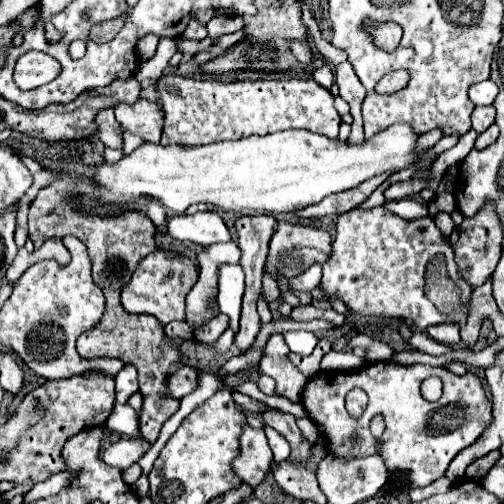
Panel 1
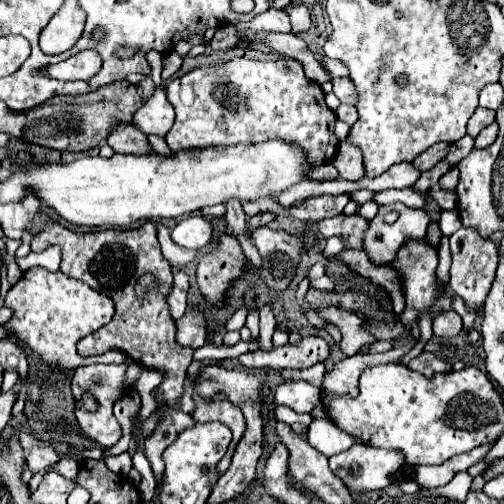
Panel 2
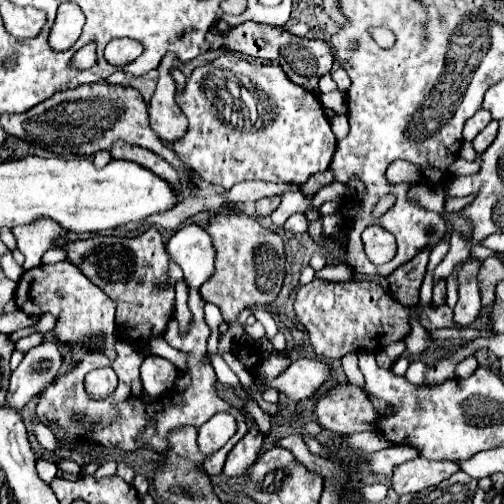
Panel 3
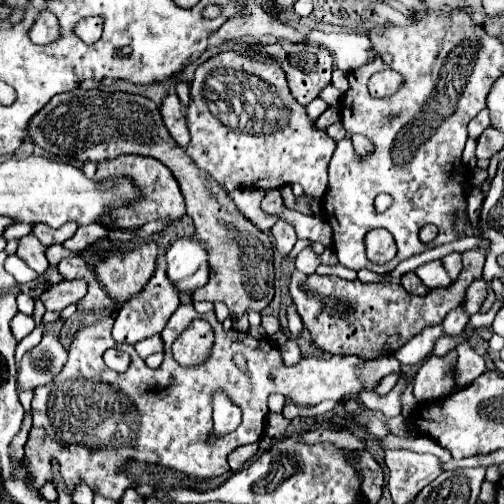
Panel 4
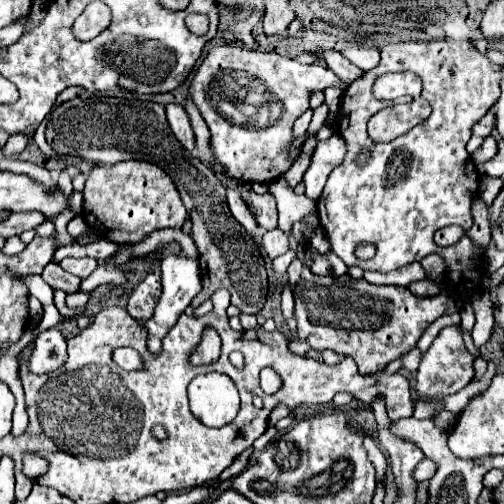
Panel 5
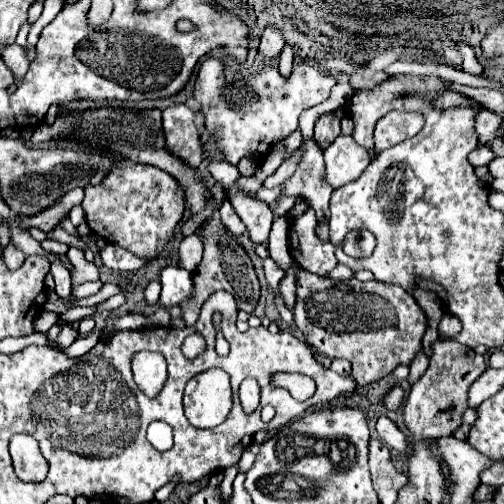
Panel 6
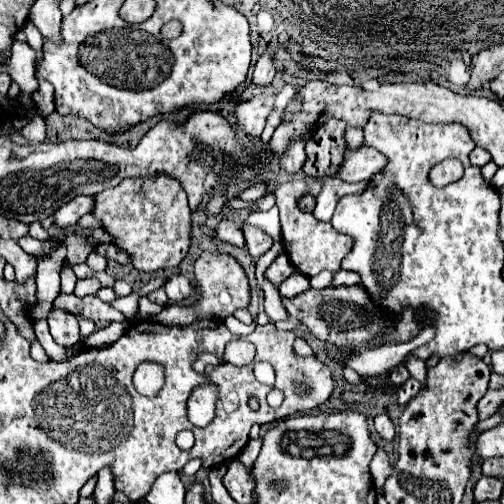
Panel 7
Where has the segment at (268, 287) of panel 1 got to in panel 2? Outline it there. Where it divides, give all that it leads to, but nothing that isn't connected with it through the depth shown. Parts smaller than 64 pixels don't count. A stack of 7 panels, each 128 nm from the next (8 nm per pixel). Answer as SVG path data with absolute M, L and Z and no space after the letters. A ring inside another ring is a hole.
M264 304L260 308L260 350L270 350L272 346L272 334L276 330L276 318L270 304Z

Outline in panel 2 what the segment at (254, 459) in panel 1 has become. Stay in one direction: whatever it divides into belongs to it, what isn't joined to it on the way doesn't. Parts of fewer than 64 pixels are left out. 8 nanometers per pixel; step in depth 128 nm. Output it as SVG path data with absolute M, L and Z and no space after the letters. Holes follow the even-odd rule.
M194 394L194 400L196 400L196 412L192 414L194 421L200 423L206 423L209 421L220 421L226 424L232 431L232 442L230 442L230 448L228 448L228 454L218 462L218 470L220 472L226 472L228 470L228 464L232 460L232 454L238 446L238 440L242 440L244 436L244 428L246 428L246 420L242 416L242 412L230 404L230 402L216 402L216 404L206 404L206 398Z

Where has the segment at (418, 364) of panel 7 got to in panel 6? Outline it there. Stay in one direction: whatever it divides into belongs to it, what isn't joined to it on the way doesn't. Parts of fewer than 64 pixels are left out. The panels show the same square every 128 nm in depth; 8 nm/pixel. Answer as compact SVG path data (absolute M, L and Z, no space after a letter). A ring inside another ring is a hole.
M298 264L292 266L296 274L296 306L294 306L294 322L304 332L306 342L312 346L312 350L320 356L328 358L344 358L352 364L352 372L356 374L356 382L360 386L366 386L374 380L384 378L390 374L398 364L410 364L414 354L422 346L422 336L428 328L428 316L418 306L412 294L408 294L400 286L384 284L384 282L358 282L358 280L346 280L336 282L332 278L322 278L310 272L304 272Z

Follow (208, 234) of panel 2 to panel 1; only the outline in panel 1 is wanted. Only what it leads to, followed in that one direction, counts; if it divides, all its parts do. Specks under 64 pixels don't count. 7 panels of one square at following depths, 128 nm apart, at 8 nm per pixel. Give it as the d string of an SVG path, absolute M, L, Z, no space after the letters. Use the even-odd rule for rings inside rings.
M214 210L196 212L192 216L180 214L168 218L168 234L174 240L188 240L202 246L210 246L216 242L232 240L228 226Z

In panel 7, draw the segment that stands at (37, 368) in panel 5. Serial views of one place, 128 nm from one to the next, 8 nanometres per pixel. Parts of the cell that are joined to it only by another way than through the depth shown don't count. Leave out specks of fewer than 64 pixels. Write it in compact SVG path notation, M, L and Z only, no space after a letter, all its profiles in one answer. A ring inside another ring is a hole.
M52 310L48 316L48 324L50 324L50 334L58 344L74 346L80 342L78 320L74 318L74 314L62 312L62 310Z

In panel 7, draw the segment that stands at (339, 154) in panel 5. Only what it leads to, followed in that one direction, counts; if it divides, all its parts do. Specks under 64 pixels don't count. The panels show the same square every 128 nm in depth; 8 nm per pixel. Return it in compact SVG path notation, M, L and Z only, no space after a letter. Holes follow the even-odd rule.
M362 146L358 150L346 148L338 176L344 182L370 180L376 172L380 172L386 166L386 162L388 162L386 156L380 154L376 148L370 146Z

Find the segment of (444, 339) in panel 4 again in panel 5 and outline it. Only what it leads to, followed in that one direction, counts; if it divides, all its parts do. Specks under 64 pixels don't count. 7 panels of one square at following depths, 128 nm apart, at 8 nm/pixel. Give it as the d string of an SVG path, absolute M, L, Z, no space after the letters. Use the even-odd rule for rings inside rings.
M415 347L408 354L404 356L403 365L402 365L403 368L412 372L417 371L422 356L423 353L417 347Z

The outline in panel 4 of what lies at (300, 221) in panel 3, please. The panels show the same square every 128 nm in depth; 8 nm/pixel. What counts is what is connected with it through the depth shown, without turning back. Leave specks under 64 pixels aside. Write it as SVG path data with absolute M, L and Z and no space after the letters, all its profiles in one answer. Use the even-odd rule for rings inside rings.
M278 220L278 222L272 226L270 234L272 234L272 238L274 238L274 246L276 246L282 254L290 254L292 244L298 240L294 226L292 226L290 222L286 222L286 220Z

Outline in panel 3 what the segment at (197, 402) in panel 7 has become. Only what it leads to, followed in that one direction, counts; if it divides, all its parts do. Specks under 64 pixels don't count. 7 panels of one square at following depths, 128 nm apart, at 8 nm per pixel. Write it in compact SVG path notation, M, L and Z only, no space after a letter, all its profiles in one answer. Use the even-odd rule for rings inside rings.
M216 414L198 430L198 448L202 454L210 456L218 452L236 432L236 420L232 414Z

